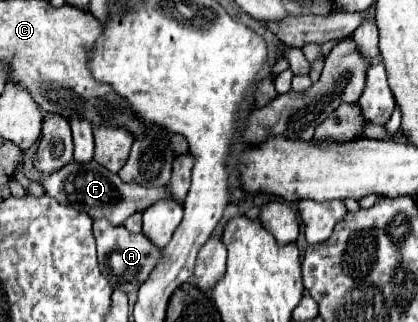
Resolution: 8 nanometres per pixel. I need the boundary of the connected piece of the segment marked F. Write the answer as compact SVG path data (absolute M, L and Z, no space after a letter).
M91 160L89 164L65 164L59 172L53 172L43 178L43 188L49 196L53 196L59 204L73 206L79 212L87 212L93 220L107 218L111 224L119 226L125 218L129 218L135 212L143 212L153 202L161 198L171 198L165 188L143 188L133 182L123 182L117 174L109 172L105 166Z

